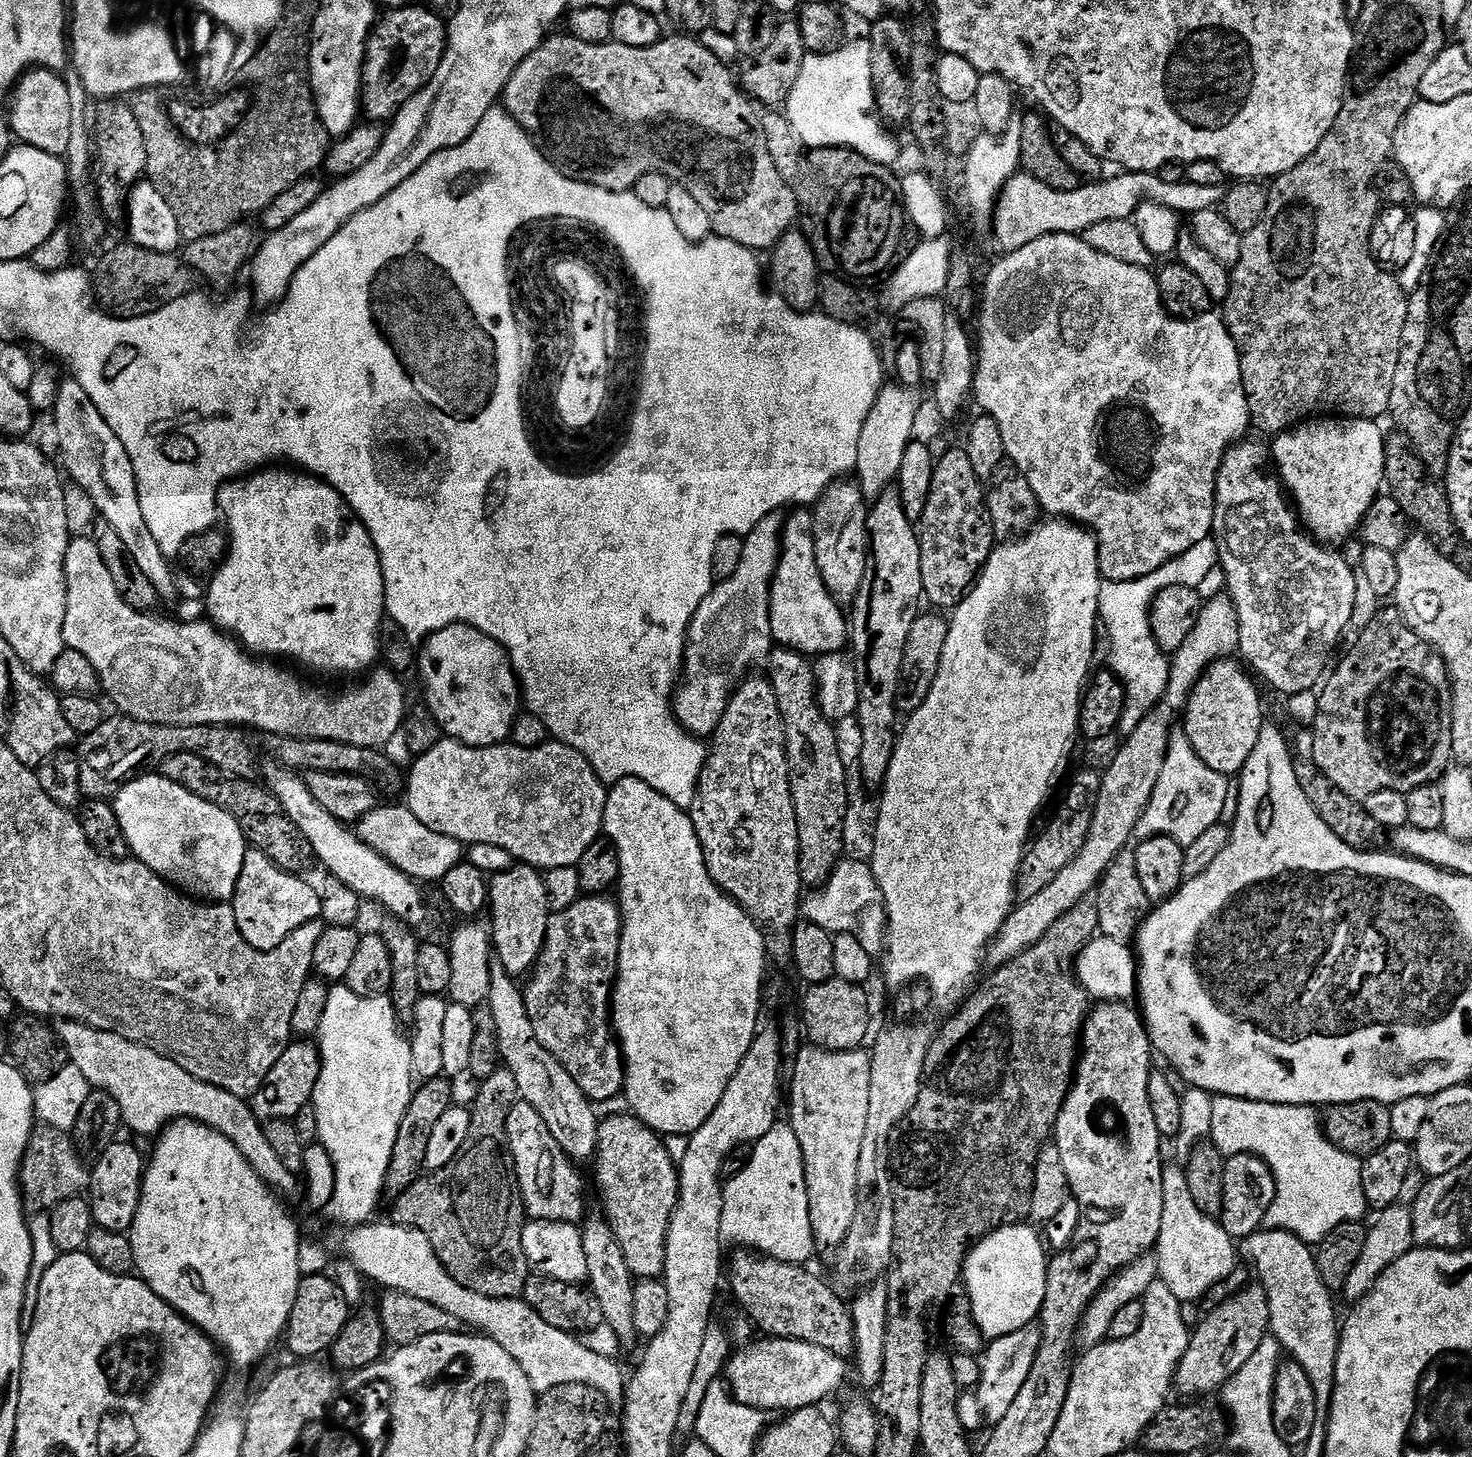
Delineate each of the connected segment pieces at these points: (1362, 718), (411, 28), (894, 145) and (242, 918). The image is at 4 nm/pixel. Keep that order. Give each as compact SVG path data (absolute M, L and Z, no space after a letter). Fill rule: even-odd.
M1395 610L1377 612L1370 626L1359 629L1357 636L1360 637L1348 657L1331 669L1319 689L1318 714L1310 728L1310 759L1342 794L1358 802L1370 798L1370 794L1378 794L1378 790L1398 790L1406 794L1418 786L1437 783L1453 763L1452 679L1443 658L1409 628L1404 617Z
M409 6L385 11L377 19L368 45L364 47L364 73L360 79L360 106L363 115L372 122L388 122L408 99L426 87L430 78L438 70L444 57L444 46L448 43L445 21L439 20L427 7Z
M867 39L856 40L853 44L845 43L832 52L805 55L802 74L798 74L798 82L794 82L794 90L790 90L788 95L786 115L805 149L848 148L851 152L862 154L862 158L870 158L870 162L885 166L895 165L895 160L900 156L899 142L888 133L891 131L876 111L876 95L870 70L870 43Z
M248 850L242 856L242 874L236 883L236 894L230 903L236 915L236 925L250 946L259 952L269 952L282 942L298 926L321 919L320 892L312 889L299 875L284 872L266 854Z

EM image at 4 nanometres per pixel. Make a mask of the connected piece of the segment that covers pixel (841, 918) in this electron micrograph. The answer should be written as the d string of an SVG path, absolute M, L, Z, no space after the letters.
M841 859L832 871L826 884L803 897L802 916L807 923L822 926L822 930L833 934L850 934L873 958L885 955L888 938L888 915L882 890L872 873L871 863L860 860Z

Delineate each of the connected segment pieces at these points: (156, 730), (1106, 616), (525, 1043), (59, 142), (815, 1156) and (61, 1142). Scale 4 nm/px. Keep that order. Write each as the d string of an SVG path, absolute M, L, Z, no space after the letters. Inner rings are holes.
M119 714L105 718L94 734L83 737L78 744L80 757L80 790L89 801L111 801L123 784L149 775L161 760L174 754L198 754L210 766L218 766L227 776L249 779L252 772L252 744L236 726L162 726L147 724Z
M1209 538L1198 542L1198 546L1186 550L1186 554L1174 558L1164 568L1154 570L1154 574L1146 574L1137 580L1104 580L1101 583L1100 620L1106 624L1106 628L1110 632L1108 664L1110 665L1111 672L1120 679L1124 687L1124 717L1120 720L1119 727L1121 733L1127 734L1132 732L1142 722L1145 714L1155 708L1166 690L1170 660L1166 653L1158 646L1158 642L1154 642L1154 634L1150 630L1150 610L1152 609L1154 598L1166 586L1190 586L1191 588L1199 589L1201 587L1200 583L1212 571L1217 571L1219 558L1220 551L1218 550L1216 541L1215 539Z
M499 962L493 963L492 985L486 1003L490 1014L494 1014L494 1023L498 1029L498 1050L503 1067L508 1068L510 1074L514 1074L514 1082L518 1082L520 1100L534 1106L538 1118L542 1118L542 1122L546 1122L546 1130L550 1130L554 1142L558 1142L558 1146L562 1146L562 1150L567 1154L569 1160L581 1162L580 1160L589 1159L588 1161L591 1161L597 1155L600 1142L600 1120L598 1115L596 1116L595 1110L592 1109L595 1108L593 1101L589 1100L586 1094L582 1094L578 1082L574 1082L574 1078L570 1078L566 1066L562 1066L558 1062L558 1058L554 1058L554 1054L550 1054L550 1050L546 1050L546 1046L542 1046L542 1042L538 1042L538 1034L534 1034L534 1022L530 1022L528 1017L521 985L516 984L519 983L508 975L507 970Z
M33 68L24 73L11 89L12 105L6 108L12 135L21 145L46 150L46 154L63 157L70 143L70 92L65 77L49 68Z
M804 1046L801 1047L800 1052L794 1057L793 1064L796 1065L792 1068L792 1117L790 1117L790 1123L796 1132L798 1142L802 1146L804 1173L806 1174L806 1186L808 1187L808 1205L810 1206L810 1226L816 1239L817 1249L832 1248L832 1250L836 1250L843 1244L854 1220L854 1214L856 1213L858 1154L862 1154L862 1138L866 1138L866 1113L870 1111L870 1066L872 1065L872 1058L864 1050L857 1050L855 1052L831 1052L825 1048Z
M40 1126L32 1133L32 1141L20 1164L20 1195L24 1197L25 1213L51 1213L62 1202L84 1196L90 1183L90 1172L85 1157L76 1148L76 1141L66 1132Z

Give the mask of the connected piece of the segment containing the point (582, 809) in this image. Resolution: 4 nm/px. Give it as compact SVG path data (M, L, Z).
M441 738L438 746L434 746L434 750L426 750L426 754L415 757L414 763L416 765L413 766L412 773L407 773L406 776L406 793L408 792L406 807L414 814L414 818L418 818L418 822L422 822L422 826L430 826L430 830L438 834L446 834L446 838L454 838L459 844L471 846L486 842L490 846L502 846L502 850L510 850L513 861L529 864L531 868L537 870L547 870L562 866L577 867L582 854L590 850L594 841L601 839L608 788L600 781L598 774L594 774L590 762L586 762L586 758L582 758L582 754L578 754L578 750L570 746L549 742L537 748L523 748L517 744L505 742L489 748L472 748L468 744L463 744L461 740Z

